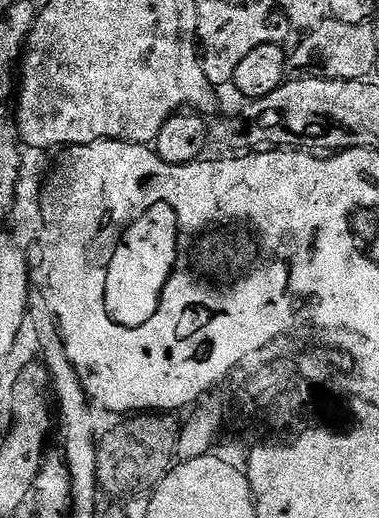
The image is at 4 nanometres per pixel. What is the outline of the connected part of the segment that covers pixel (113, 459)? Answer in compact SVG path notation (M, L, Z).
M143 412L122 419L100 435L97 445L98 489L113 498L146 495L172 470L176 459L180 421L167 412Z

